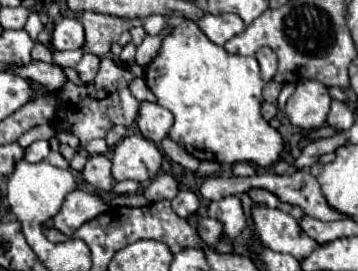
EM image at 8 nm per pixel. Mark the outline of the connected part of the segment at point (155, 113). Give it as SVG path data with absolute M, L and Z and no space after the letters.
M143 102L139 108L137 124L147 140L161 144L163 138L169 138L169 128L173 126L173 114L159 104Z

